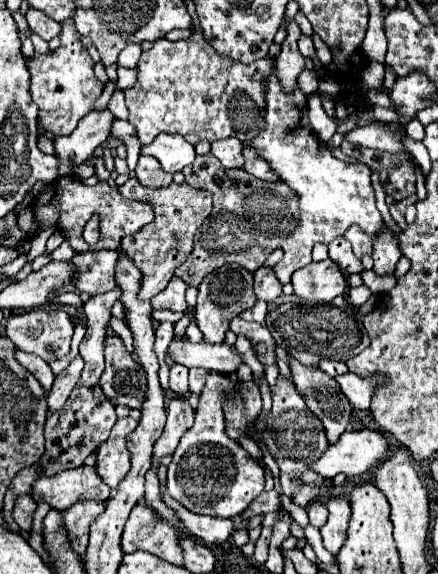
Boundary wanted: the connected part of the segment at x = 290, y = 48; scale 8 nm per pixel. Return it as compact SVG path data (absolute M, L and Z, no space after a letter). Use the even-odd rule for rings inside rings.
M295 21L287 25L287 39L281 45L281 53L275 59L275 73L285 95L291 95L297 89L297 75L305 69L305 57L297 49L297 39L301 31Z

